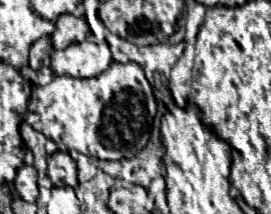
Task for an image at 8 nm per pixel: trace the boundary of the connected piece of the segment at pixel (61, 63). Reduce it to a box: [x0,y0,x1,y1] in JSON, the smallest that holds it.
[51,41,113,77]

